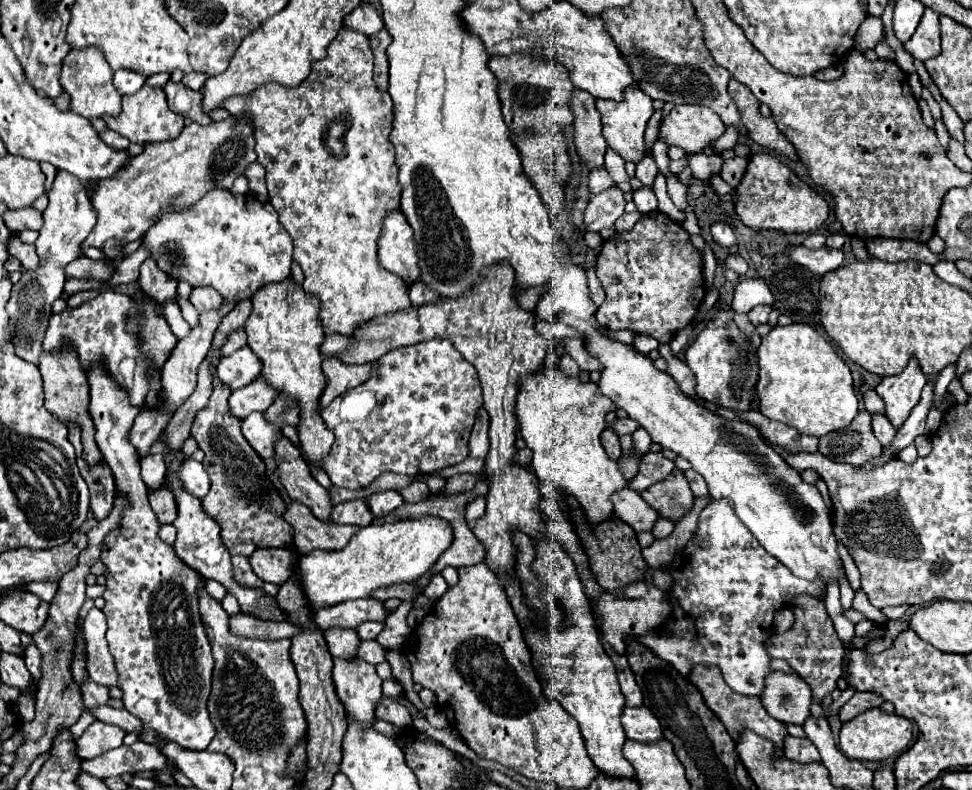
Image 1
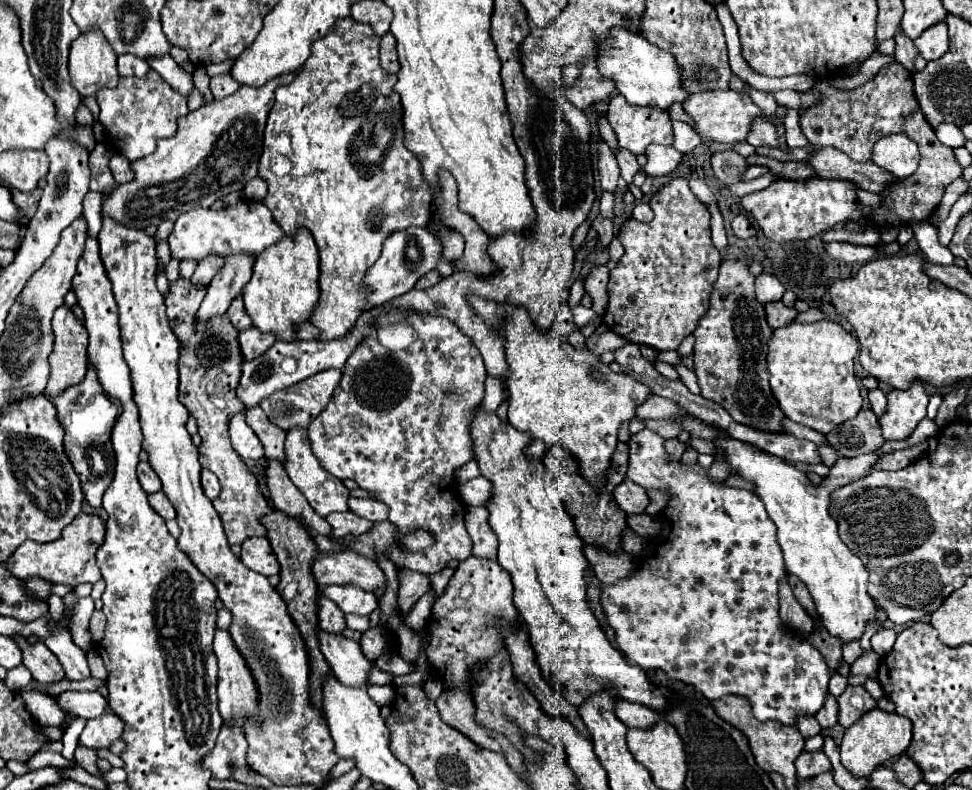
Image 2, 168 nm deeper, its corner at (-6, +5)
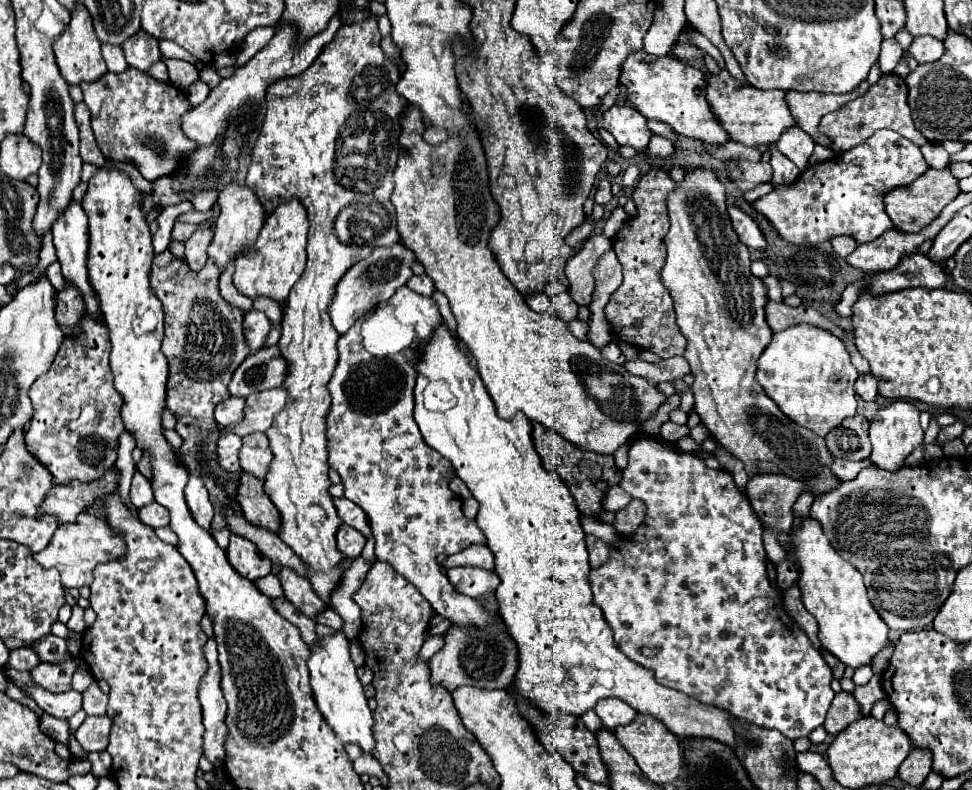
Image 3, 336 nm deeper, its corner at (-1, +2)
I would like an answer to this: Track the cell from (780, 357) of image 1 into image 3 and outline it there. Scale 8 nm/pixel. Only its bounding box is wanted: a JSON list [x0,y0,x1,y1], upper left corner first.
[755,323,857,437]

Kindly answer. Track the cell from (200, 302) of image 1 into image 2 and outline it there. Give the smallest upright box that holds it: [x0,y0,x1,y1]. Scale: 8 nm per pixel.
[190,254,224,288]

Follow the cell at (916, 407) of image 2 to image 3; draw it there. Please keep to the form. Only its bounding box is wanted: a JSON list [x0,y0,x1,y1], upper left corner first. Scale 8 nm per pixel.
[869,401,923,471]

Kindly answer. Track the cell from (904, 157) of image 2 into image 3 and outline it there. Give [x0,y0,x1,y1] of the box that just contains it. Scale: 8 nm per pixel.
[751,131,927,243]

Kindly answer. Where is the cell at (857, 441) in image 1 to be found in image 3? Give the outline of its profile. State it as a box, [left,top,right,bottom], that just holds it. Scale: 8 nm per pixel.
[825,415,871,461]

